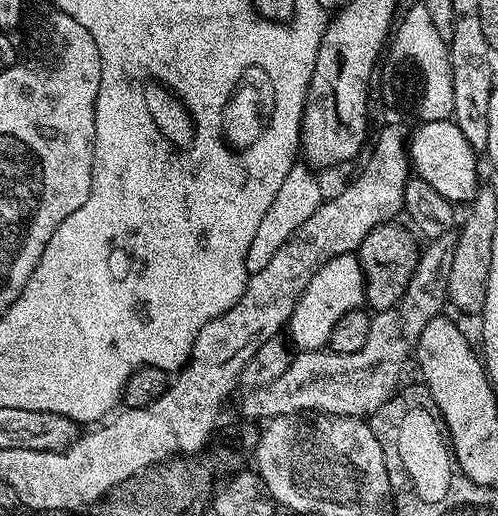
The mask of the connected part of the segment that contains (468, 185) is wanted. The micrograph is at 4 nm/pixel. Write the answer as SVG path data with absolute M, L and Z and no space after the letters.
M448 119L424 120L410 134L407 150L410 166L414 174L425 181L433 189L438 190L454 205L467 205L480 190L478 152L474 150L467 137L460 132L457 123Z

